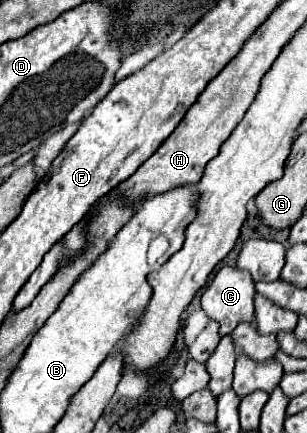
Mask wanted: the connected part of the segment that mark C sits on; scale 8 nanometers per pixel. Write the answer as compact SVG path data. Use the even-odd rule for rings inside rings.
M225 265L217 271L213 281L205 287L205 291L201 295L201 309L209 315L209 319L213 319L221 325L219 335L229 335L241 321L247 321L247 323L253 321L253 317L255 317L253 297L255 297L255 283L249 277L249 273L245 273L237 267Z

